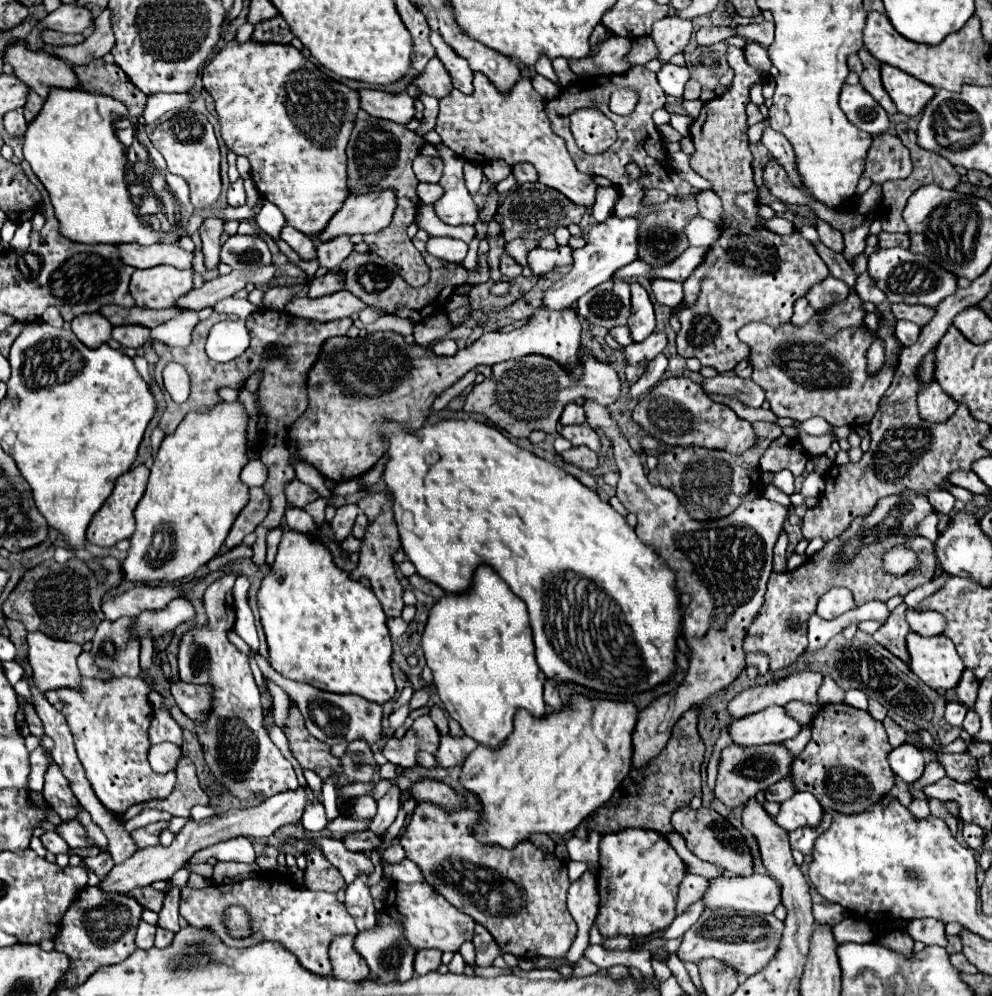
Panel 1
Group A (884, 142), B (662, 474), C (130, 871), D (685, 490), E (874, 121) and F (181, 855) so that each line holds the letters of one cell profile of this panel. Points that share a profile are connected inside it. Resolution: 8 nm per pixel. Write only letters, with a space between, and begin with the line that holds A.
A
B D
C F
E

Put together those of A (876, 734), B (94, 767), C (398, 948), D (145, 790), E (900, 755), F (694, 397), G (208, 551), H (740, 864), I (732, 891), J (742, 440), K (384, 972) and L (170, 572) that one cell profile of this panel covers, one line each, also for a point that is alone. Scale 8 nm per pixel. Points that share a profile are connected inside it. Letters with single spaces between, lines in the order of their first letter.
A
B D
C K
E
F J
G L
H
I

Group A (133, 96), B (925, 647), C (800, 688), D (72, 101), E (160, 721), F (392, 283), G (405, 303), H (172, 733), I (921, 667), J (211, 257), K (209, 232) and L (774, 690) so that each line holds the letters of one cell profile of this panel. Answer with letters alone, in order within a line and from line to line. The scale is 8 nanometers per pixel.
A
B I
C L
D
E H
F G
J K

